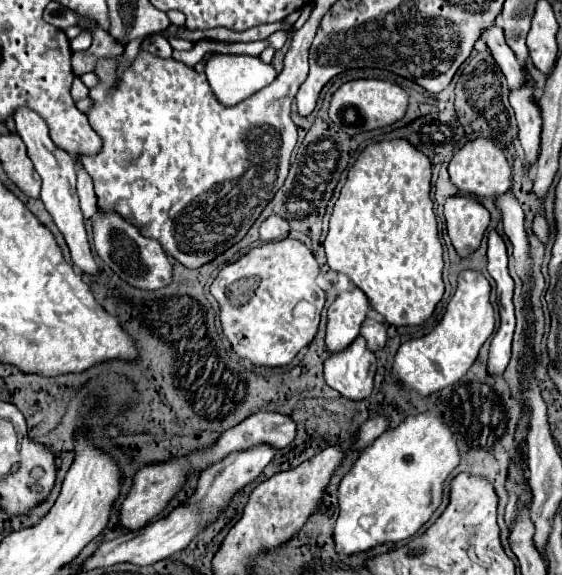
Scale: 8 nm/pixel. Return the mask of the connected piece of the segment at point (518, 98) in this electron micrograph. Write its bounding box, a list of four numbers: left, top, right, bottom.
[509,77,541,169]

